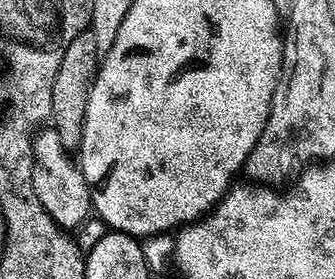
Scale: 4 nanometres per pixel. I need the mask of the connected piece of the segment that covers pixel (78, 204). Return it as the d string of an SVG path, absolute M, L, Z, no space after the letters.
M52 128L42 129L33 141L35 194L39 196L43 208L47 208L53 223L66 232L73 232L91 217L91 195L80 165L75 161L74 155L72 158L69 154L72 153Z

